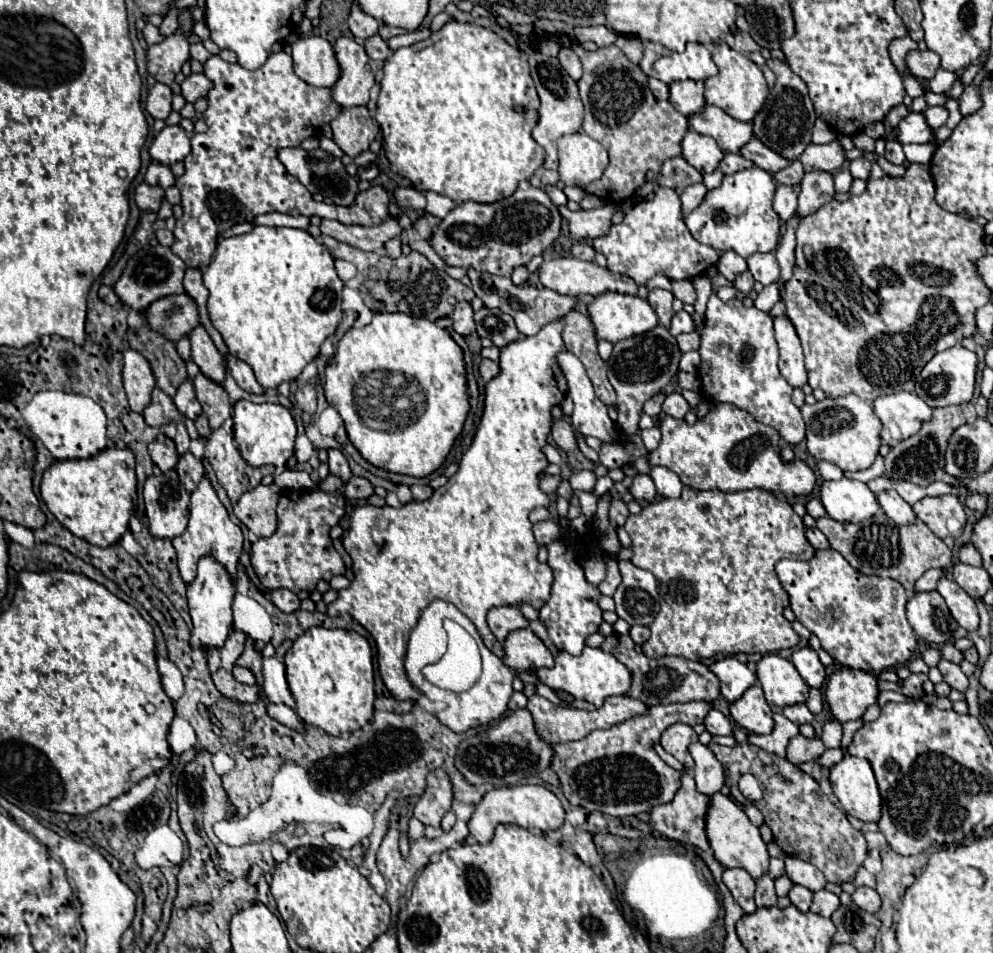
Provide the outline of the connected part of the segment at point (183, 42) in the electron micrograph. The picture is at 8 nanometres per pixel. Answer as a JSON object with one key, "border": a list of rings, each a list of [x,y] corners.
{"border":[[[187,12],[179,16],[181,30],[173,36],[165,38],[161,44],[155,44],[147,52],[147,68],[149,74],[161,82],[171,86],[175,76],[181,72],[181,66],[189,60],[189,42],[183,36],[183,30],[193,30],[191,20],[187,20]]]}

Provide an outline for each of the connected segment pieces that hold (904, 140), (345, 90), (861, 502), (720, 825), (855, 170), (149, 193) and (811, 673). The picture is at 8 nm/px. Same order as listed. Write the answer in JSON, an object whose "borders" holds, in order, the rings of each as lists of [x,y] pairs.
{"borders":[[[[909,112],[895,128],[893,128],[895,140],[905,146],[905,144],[925,144],[933,138],[931,128],[925,122],[923,114]]],[[[339,38],[333,50],[341,74],[331,86],[331,98],[339,106],[365,106],[377,78],[377,74],[373,74],[373,62],[365,54],[365,48],[353,38]]],[[[849,478],[823,482],[819,488],[819,500],[825,506],[827,516],[837,522],[857,524],[879,512],[877,498],[867,484]]],[[[721,792],[711,796],[711,812],[707,812],[707,838],[717,862],[723,868],[743,868],[755,880],[767,874],[769,854],[767,854],[765,842],[761,840],[759,828],[749,822],[749,818],[745,816],[745,812],[735,800],[731,800],[729,796],[723,796]]],[[[861,156],[857,160],[851,160],[849,164],[849,172],[853,178],[861,178],[861,180],[867,180],[869,178],[869,172],[871,172],[871,160]]],[[[139,184],[135,188],[135,204],[143,212],[157,212],[161,202],[165,200],[165,192],[159,186],[149,186],[149,184]]],[[[805,646],[805,648],[801,648],[801,650],[793,652],[793,654],[795,656],[791,656],[791,662],[797,668],[799,676],[805,680],[805,684],[811,686],[811,688],[819,688],[823,684],[823,680],[825,680],[825,668],[819,662],[817,652],[811,650],[809,646]]]]}

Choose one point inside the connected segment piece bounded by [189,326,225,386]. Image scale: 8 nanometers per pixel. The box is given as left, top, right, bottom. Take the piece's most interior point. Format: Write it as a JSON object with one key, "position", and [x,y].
{"position":[205,355]}

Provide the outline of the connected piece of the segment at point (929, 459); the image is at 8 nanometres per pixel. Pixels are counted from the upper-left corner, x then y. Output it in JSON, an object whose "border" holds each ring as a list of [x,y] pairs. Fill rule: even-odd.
{"border":[[[971,402],[967,404],[957,404],[957,406],[947,406],[947,408],[935,408],[933,410],[933,420],[923,422],[921,430],[917,434],[913,434],[911,438],[899,442],[895,448],[889,450],[887,458],[885,458],[885,476],[889,478],[897,478],[897,480],[911,480],[915,484],[929,484],[935,480],[947,480],[947,472],[945,472],[945,448],[947,448],[947,440],[951,438],[951,434],[963,426],[963,424],[973,424],[977,418],[975,408]]]}

